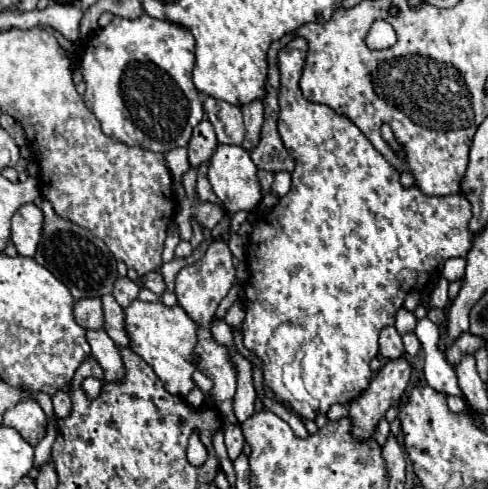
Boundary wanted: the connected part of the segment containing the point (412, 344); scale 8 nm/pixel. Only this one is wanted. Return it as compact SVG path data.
M406 333L402 339L404 339L404 349L406 349L406 353L414 357L414 355L420 351L420 341L418 341L418 337L416 337L414 333Z

